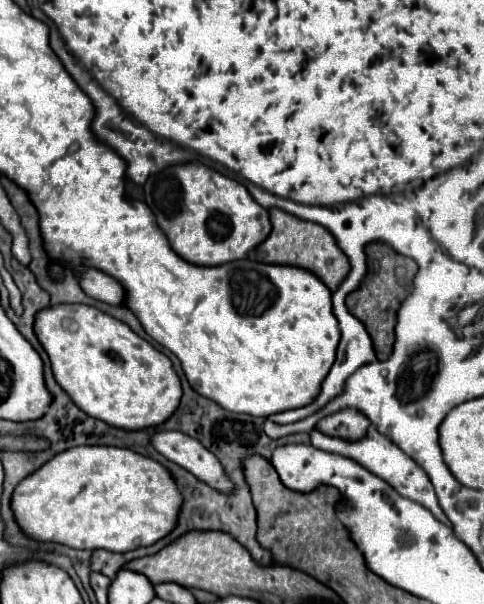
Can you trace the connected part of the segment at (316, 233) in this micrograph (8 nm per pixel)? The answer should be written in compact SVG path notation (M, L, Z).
M272 208L270 210L270 222L272 222L272 234L262 242L256 250L250 252L250 260L262 262L262 264L282 264L282 266L298 266L314 276L318 276L332 292L342 284L342 280L350 272L350 262L346 254L338 248L334 236L320 224L300 220L296 216L288 216L286 212Z

